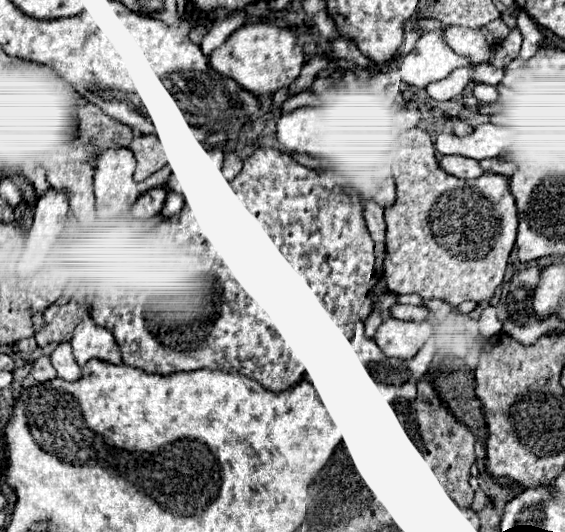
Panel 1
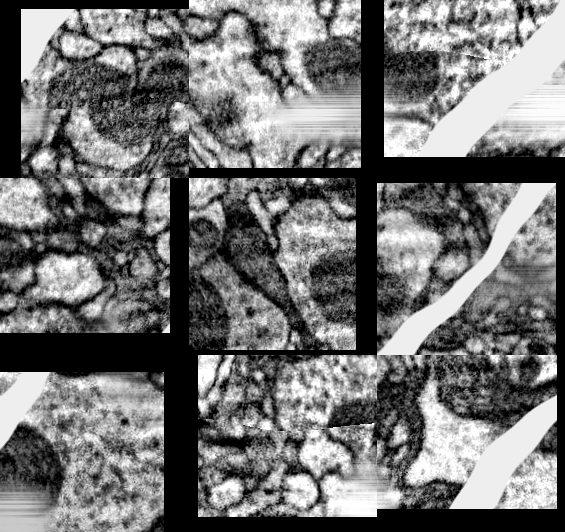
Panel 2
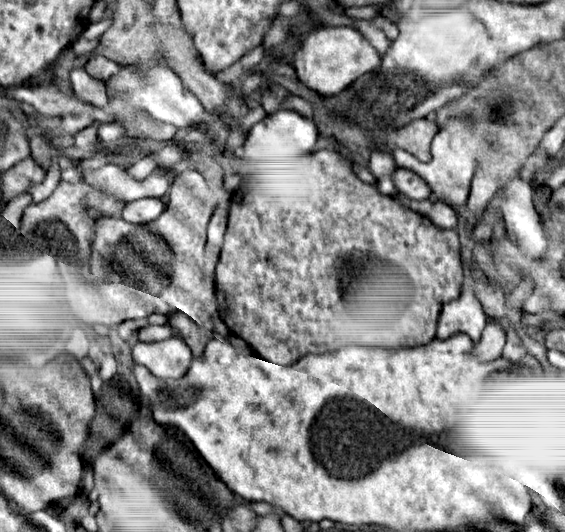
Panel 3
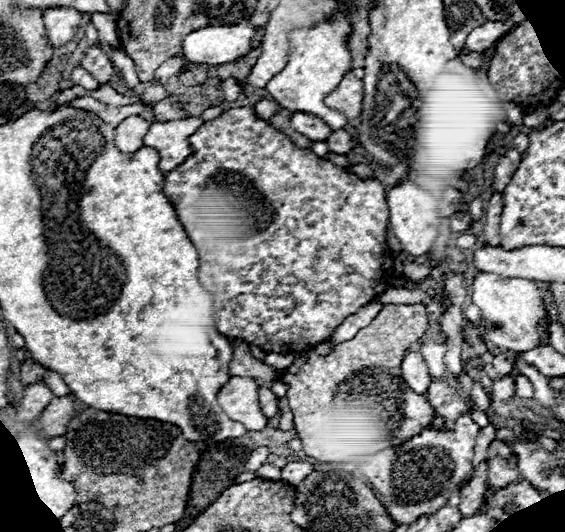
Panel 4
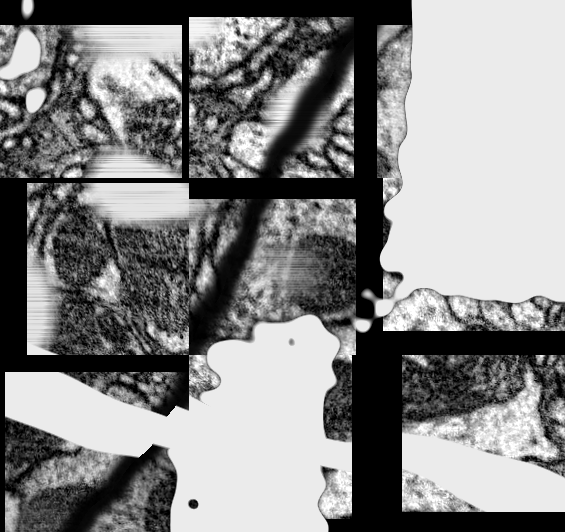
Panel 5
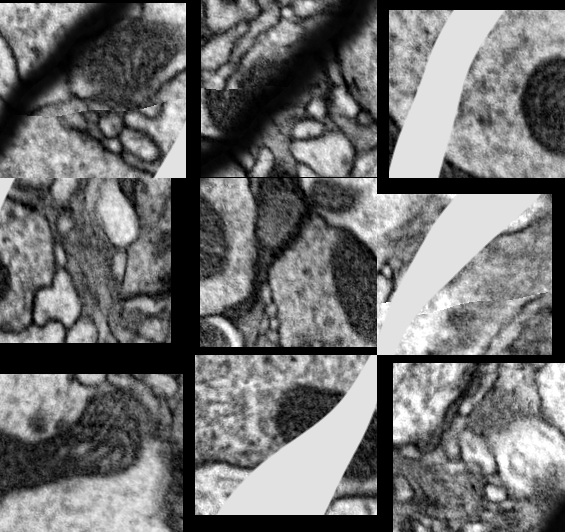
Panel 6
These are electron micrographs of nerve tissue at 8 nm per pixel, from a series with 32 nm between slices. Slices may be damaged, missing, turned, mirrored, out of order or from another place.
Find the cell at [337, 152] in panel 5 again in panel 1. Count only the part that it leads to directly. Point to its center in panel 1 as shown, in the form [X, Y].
[150, 204]

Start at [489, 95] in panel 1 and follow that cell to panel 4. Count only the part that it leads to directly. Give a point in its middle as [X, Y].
[502, 367]

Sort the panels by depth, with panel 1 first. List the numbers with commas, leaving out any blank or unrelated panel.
1, 3, 4, 6, 2, 5

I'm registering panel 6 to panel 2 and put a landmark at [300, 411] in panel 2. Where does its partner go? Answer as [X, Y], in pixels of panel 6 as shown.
[32, 260]

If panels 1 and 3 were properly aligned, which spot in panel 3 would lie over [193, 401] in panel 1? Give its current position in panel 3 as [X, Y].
[368, 379]

